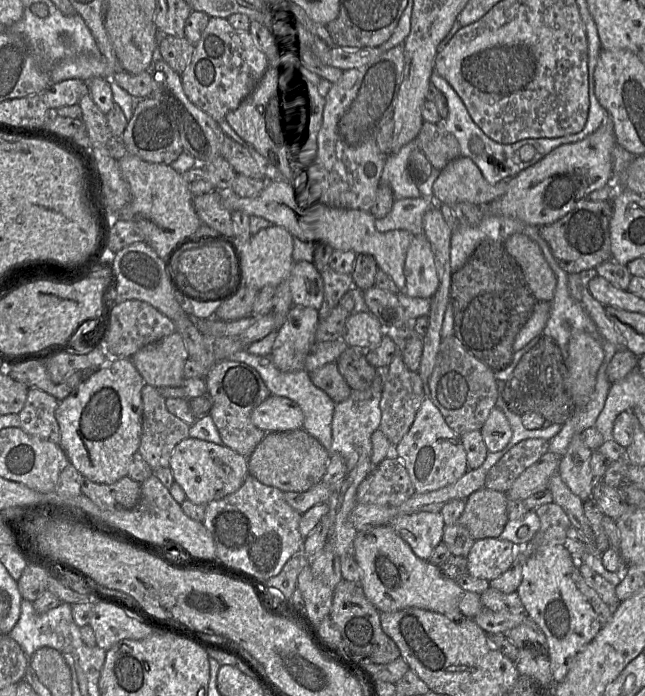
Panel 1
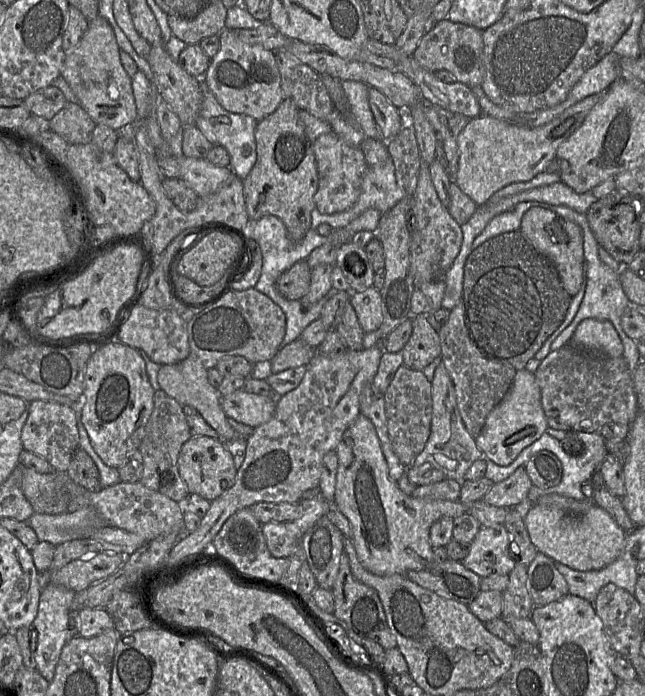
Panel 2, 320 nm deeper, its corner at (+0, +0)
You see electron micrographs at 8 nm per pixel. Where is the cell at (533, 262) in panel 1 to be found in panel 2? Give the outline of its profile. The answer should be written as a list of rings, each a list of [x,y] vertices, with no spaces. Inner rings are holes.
[[[534,206],[522,216],[520,232],[538,252],[553,263],[563,287],[571,296],[574,296],[583,281],[583,232],[580,226],[552,210]]]

